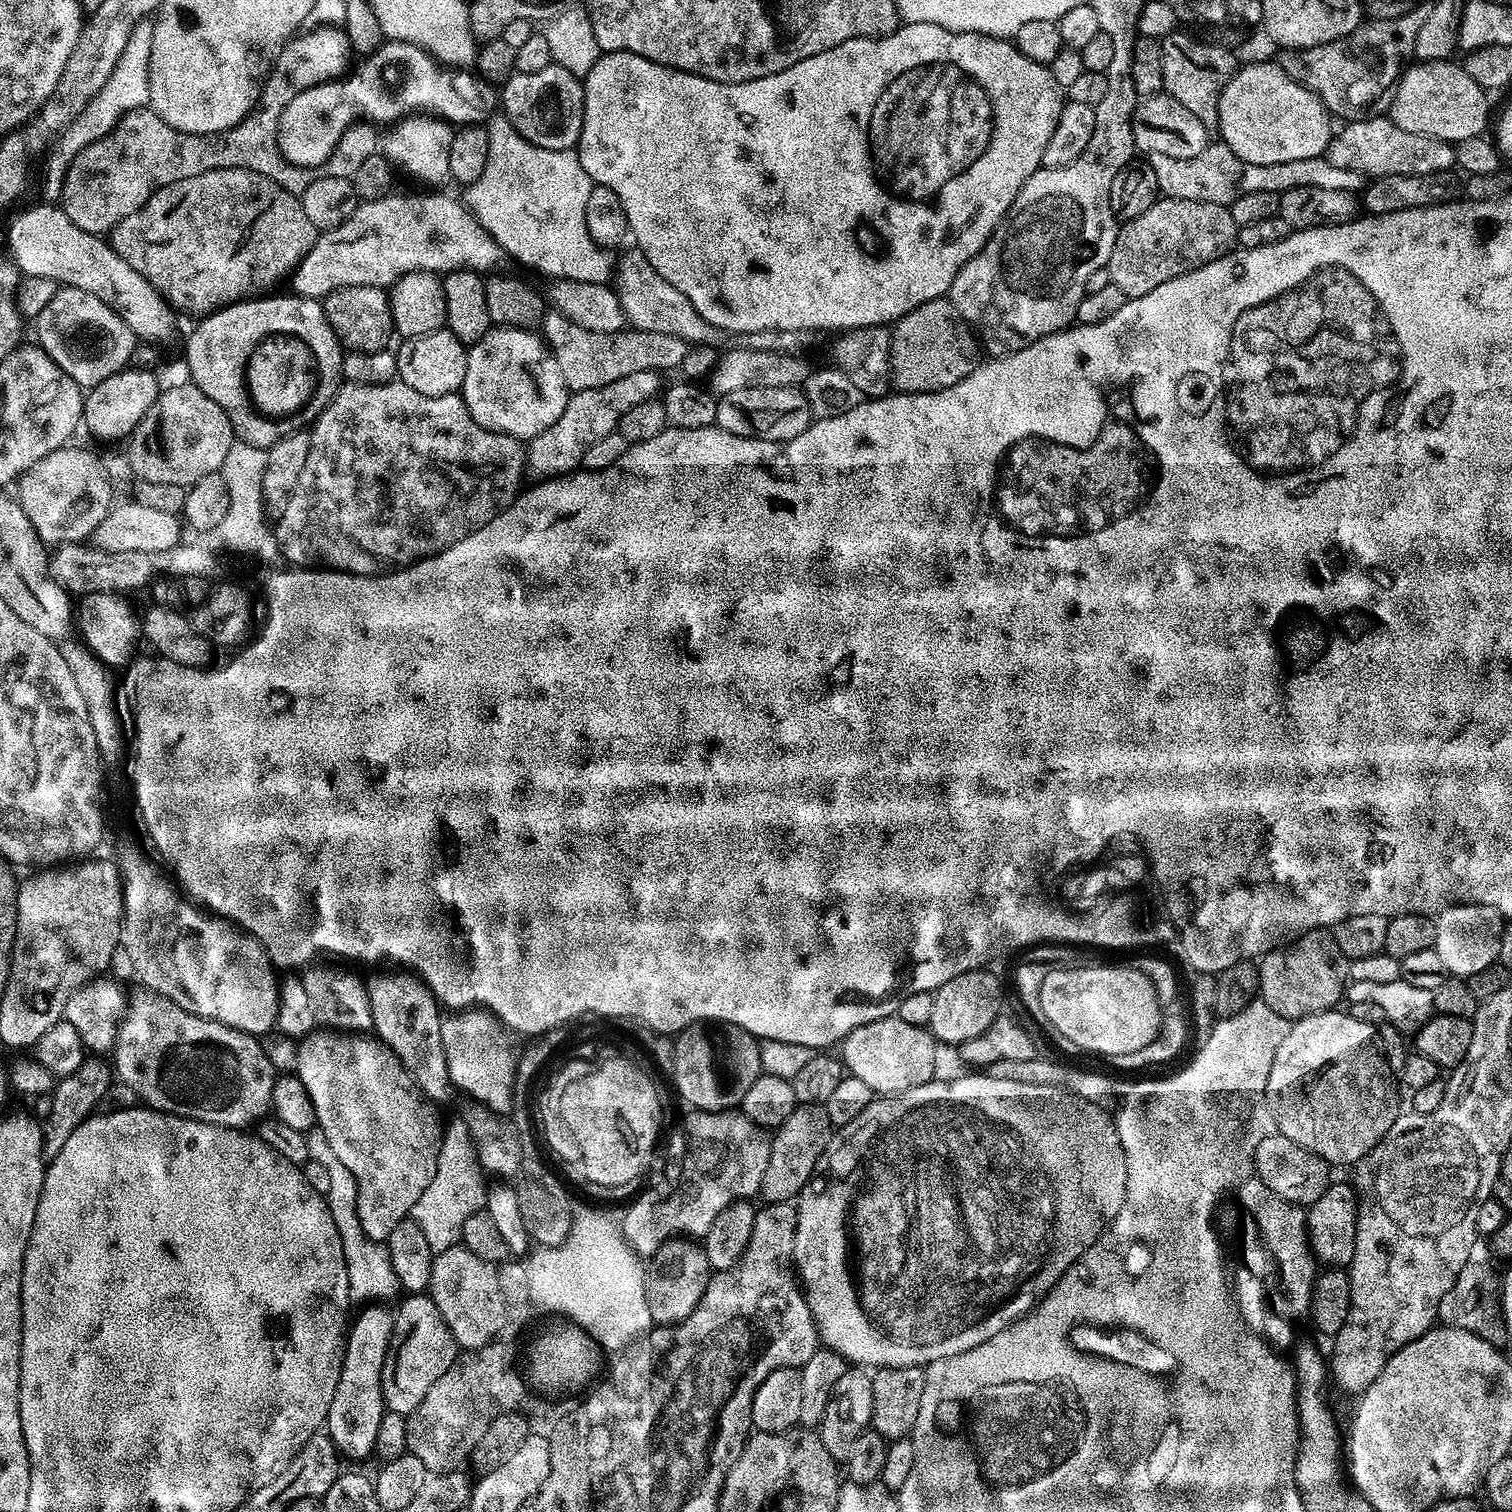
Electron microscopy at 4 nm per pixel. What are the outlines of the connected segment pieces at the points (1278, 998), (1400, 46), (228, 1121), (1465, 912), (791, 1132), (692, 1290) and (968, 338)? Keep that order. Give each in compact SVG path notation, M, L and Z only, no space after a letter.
M1315 928L1259 957L1259 999L1269 1004L1289 1022L1331 1012L1339 1005L1336 1004L1339 1000L1345 999L1346 989L1350 983L1349 963L1346 954L1342 954L1342 949L1338 947L1338 942L1334 942L1332 931Z
M1427 3L1417 8L1409 7L1398 17L1369 19L1355 28L1349 36L1326 42L1322 46L1310 46L1299 50L1284 50L1279 54L1280 67L1306 90L1315 94L1329 113L1341 121L1367 120L1373 114L1385 111L1386 104L1380 99L1387 97L1396 87L1402 75L1406 58L1412 56L1418 30L1426 23L1430 14Z
M145 997L117 1039L114 1072L119 1083L134 1086L147 1107L171 1116L239 1130L255 1120L263 1121L272 1107L278 1079L267 1047L257 1037L190 1014L166 998Z
M1455 904L1437 912L1434 919L1436 921L1435 950L1442 958L1449 977L1467 978L1499 961L1500 943L1506 920L1498 910L1481 904Z
M797 1104L795 1110L790 1114L790 1118L786 1118L786 1122L782 1122L782 1126L775 1129L774 1135L771 1137L770 1163L766 1165L766 1174L760 1183L759 1195L761 1197L765 1196L763 1199L770 1204L787 1204L795 1201L801 1190L812 1179L818 1158L824 1153L826 1146L832 1140L833 1131L834 1125L830 1122L824 1105Z
M672 1240L664 1244L654 1257L652 1272L647 1273L644 1289L646 1306L650 1310L653 1325L671 1326L680 1324L698 1306L710 1279L708 1259L703 1247L690 1242Z
M947 298L926 302L895 321L891 340L891 383L897 393L946 390L982 363L982 345L976 333Z

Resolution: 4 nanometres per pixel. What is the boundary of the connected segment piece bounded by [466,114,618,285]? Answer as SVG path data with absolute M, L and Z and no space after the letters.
M503 114L497 115L487 129L486 167L482 170L482 178L478 178L478 182L469 185L466 190L466 207L472 217L484 227L486 234L500 247L505 257L513 256L518 263L556 280L607 285L613 279L618 260L615 255L612 257L608 253L611 251L605 245L590 238L590 230L586 226L586 201L590 199L590 190L594 185L590 174L582 170L579 155L572 150L559 152L534 146L522 138L518 130L514 130L508 117Z

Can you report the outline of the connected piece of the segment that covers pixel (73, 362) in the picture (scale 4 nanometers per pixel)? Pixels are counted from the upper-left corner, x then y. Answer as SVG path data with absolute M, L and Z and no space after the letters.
M60 286L55 291L41 308L39 305L34 316L35 339L47 356L84 390L98 386L102 378L110 378L110 374L129 367L138 337L120 314L81 288Z

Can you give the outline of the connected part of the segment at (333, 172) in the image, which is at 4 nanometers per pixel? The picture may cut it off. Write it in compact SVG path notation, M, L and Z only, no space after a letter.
M320 26L309 32L312 32L309 36L300 34L289 41L288 47L282 50L276 64L268 71L260 101L246 119L230 130L205 136L190 134L167 124L151 107L127 112L110 134L82 150L82 154L70 162L58 201L66 218L70 218L78 230L108 234L118 222L122 222L122 218L130 218L130 214L134 214L134 210L143 206L162 186L223 168L245 168L257 172L278 182L282 190L297 194L304 192L306 186L319 176L350 178L354 170L360 169L365 158L377 155L378 136L376 138L376 130L369 123L358 122L348 128L330 158L316 168L294 166L278 146L278 122L282 110L286 110L289 96L297 96L302 90L325 80L343 77L350 57L348 36L343 27Z

